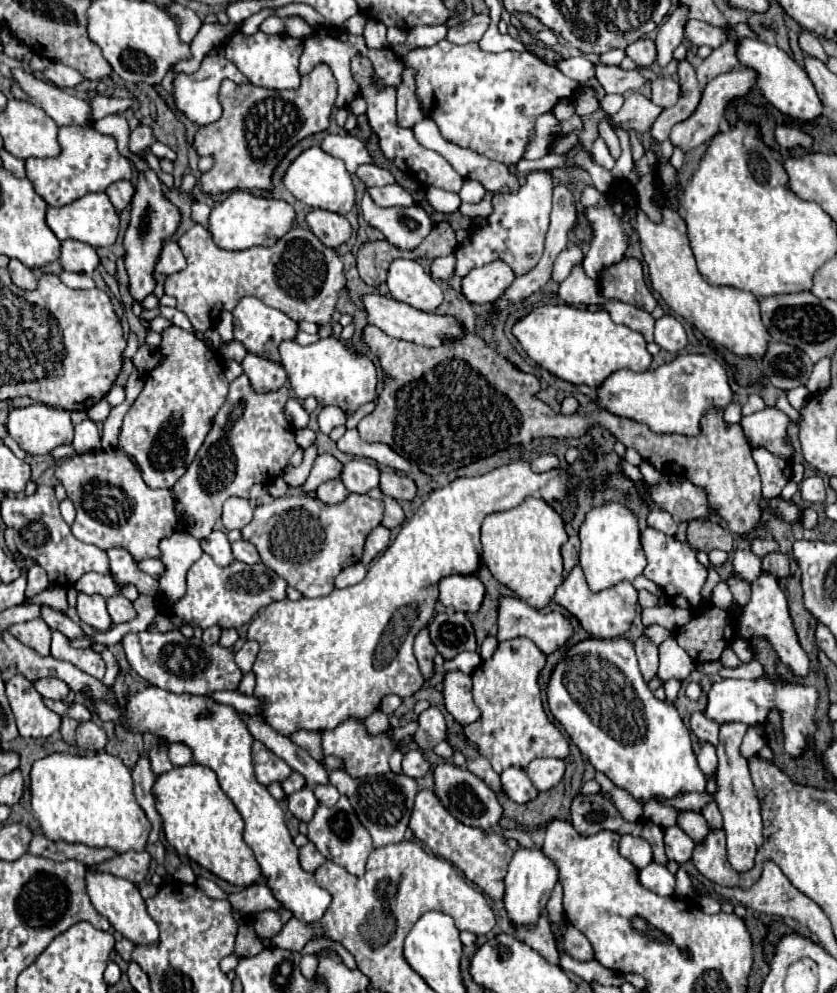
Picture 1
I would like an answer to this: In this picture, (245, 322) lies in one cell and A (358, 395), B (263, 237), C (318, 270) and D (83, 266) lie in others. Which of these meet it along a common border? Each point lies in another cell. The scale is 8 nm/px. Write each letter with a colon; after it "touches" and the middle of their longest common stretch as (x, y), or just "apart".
A: touches (278, 349)
B: apart
C: touches (266, 304)
D: apart

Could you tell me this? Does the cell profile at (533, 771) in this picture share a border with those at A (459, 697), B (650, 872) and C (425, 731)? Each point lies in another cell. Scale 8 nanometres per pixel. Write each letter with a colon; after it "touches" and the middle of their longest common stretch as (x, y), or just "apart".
A: apart
B: apart
C: apart

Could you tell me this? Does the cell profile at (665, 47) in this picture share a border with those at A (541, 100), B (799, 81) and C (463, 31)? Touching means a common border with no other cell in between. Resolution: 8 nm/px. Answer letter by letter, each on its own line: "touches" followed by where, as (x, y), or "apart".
A: apart
B: apart
C: apart

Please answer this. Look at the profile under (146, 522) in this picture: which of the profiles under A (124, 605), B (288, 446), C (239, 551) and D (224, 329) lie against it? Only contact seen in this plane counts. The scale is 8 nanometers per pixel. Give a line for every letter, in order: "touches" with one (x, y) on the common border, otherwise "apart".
A: apart
B: touches (173, 499)
C: apart
D: apart

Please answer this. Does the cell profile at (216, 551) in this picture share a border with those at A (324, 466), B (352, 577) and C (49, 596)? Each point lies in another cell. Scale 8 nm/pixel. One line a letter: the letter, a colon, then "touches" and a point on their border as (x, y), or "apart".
A: apart
B: apart
C: apart

